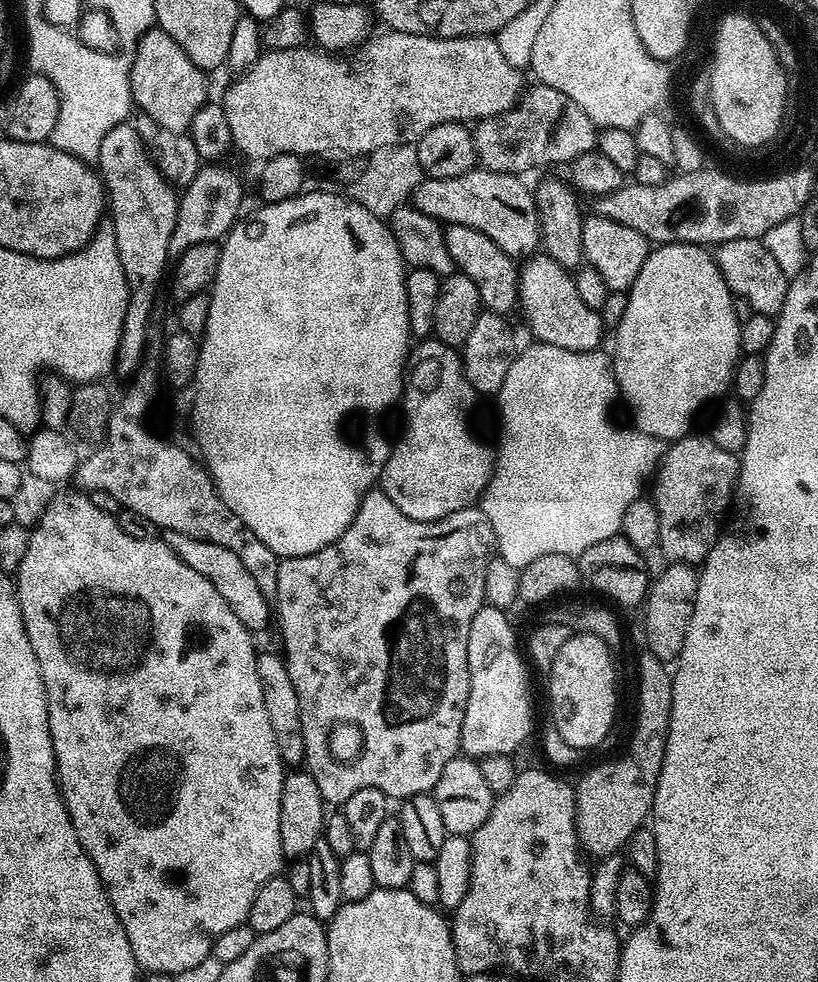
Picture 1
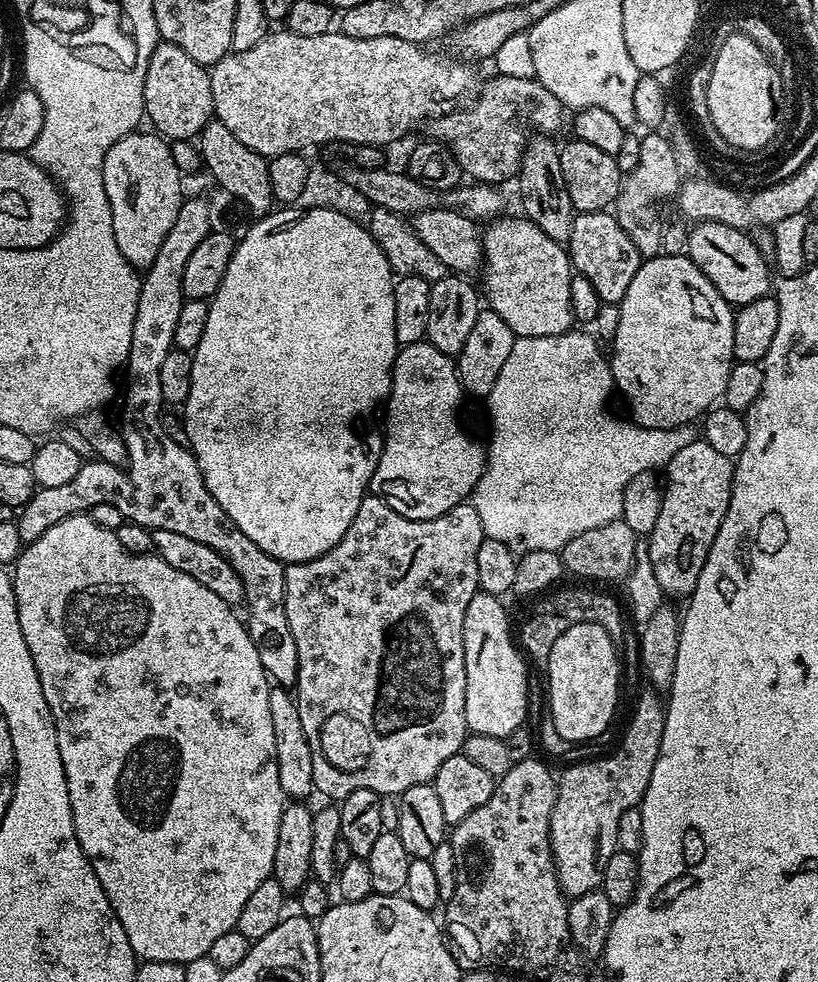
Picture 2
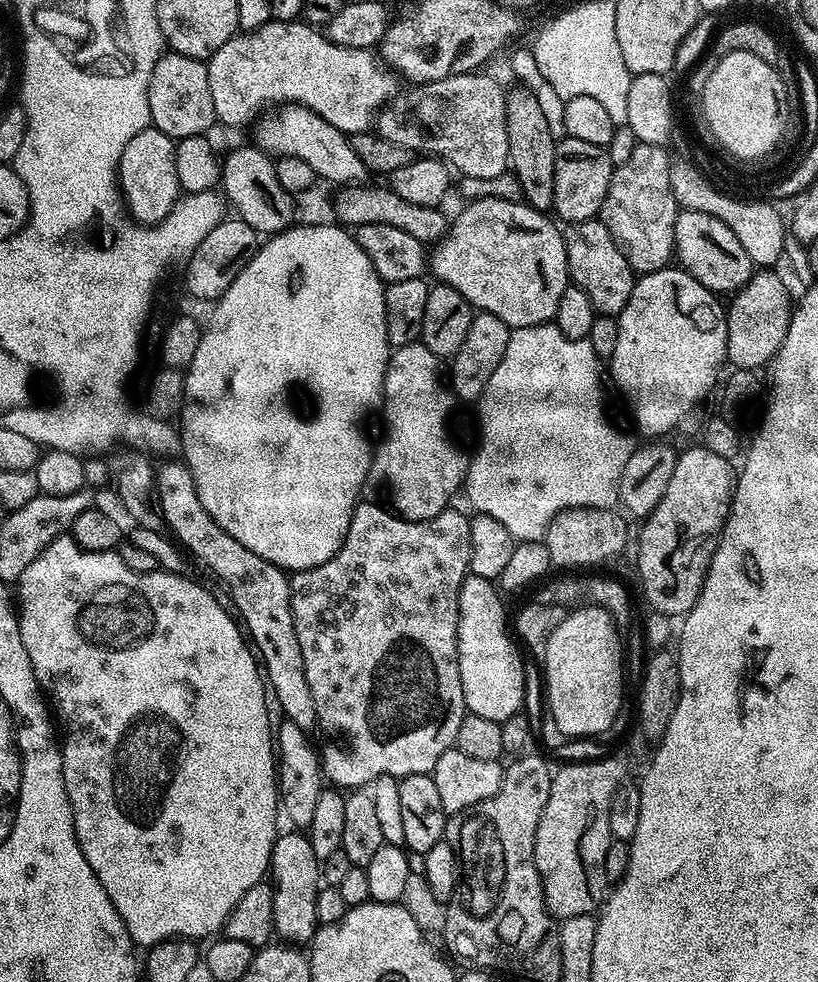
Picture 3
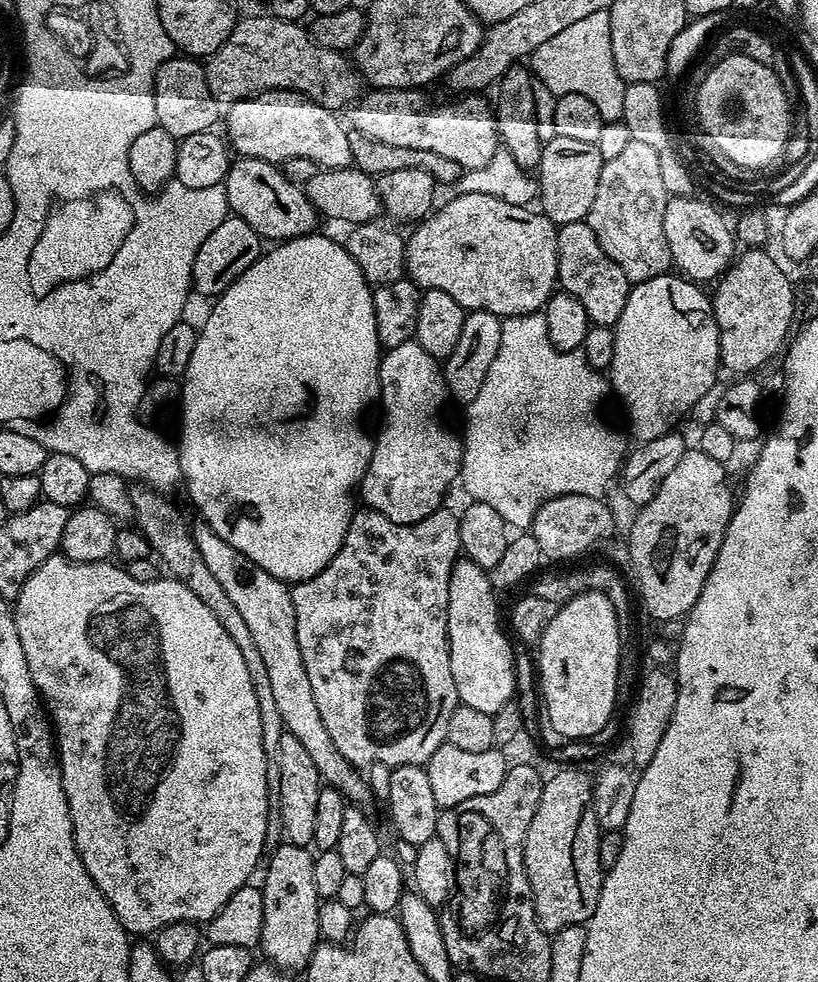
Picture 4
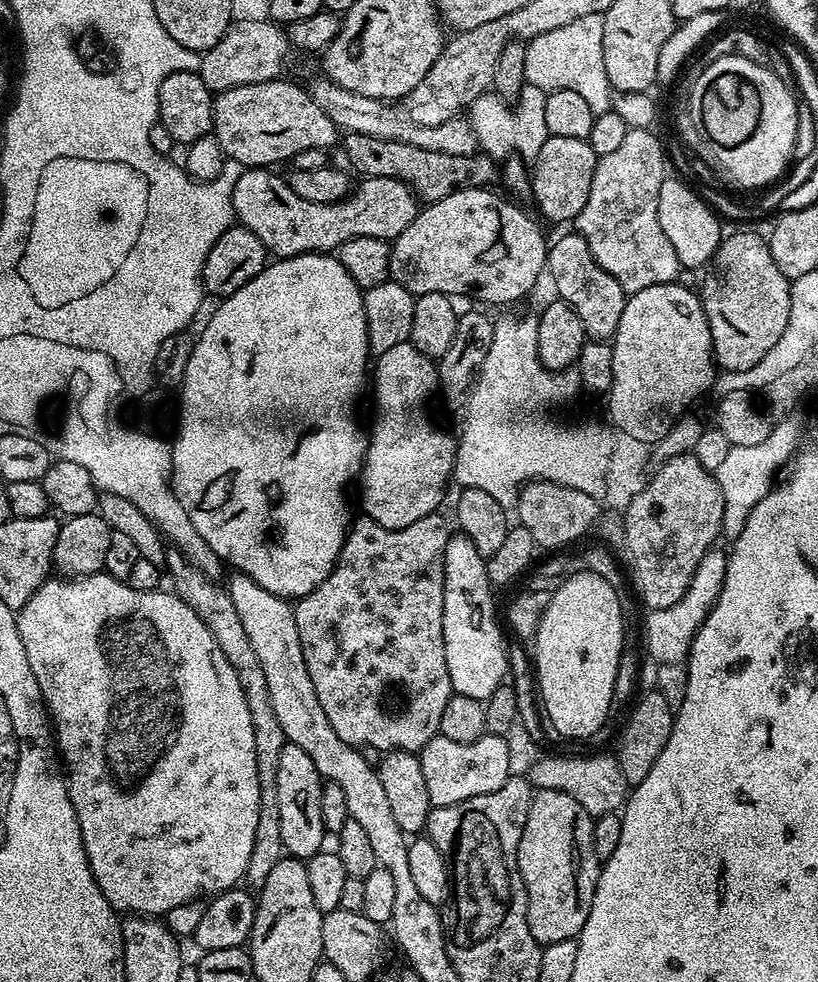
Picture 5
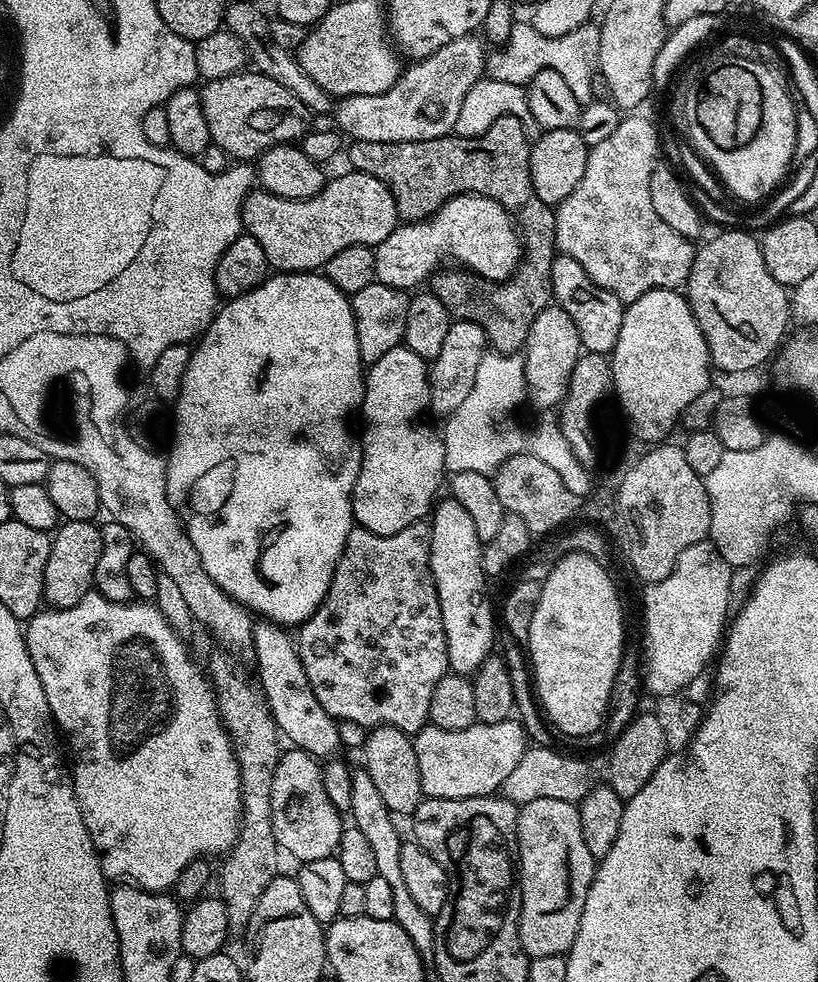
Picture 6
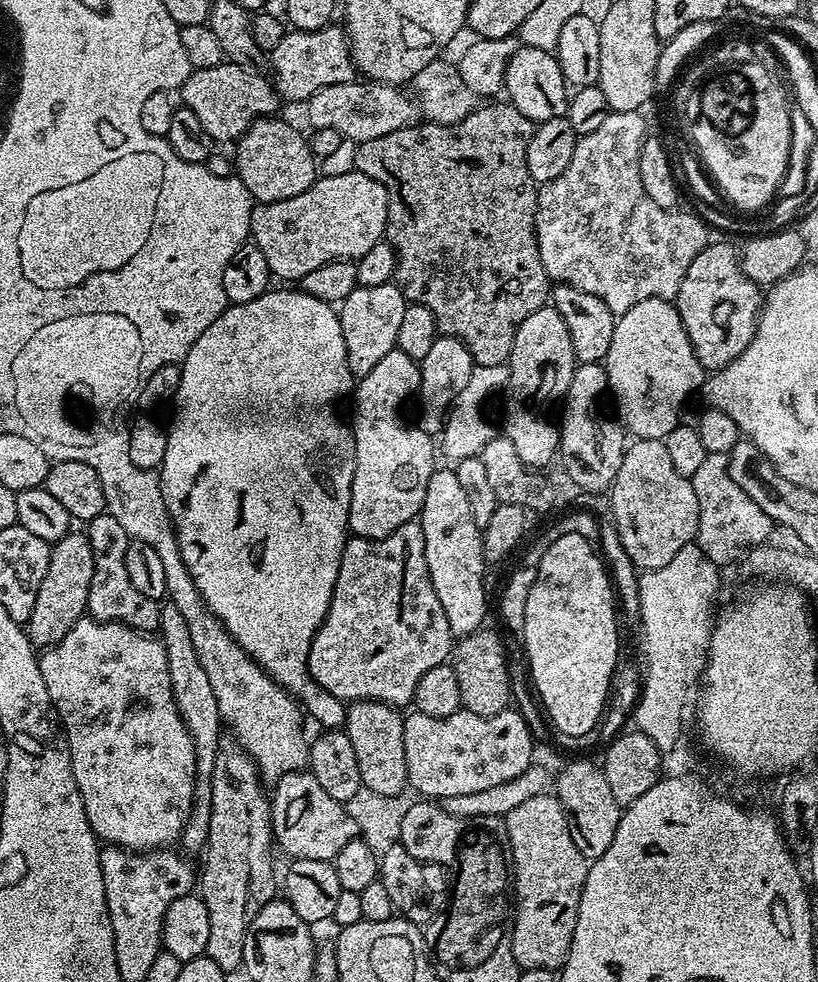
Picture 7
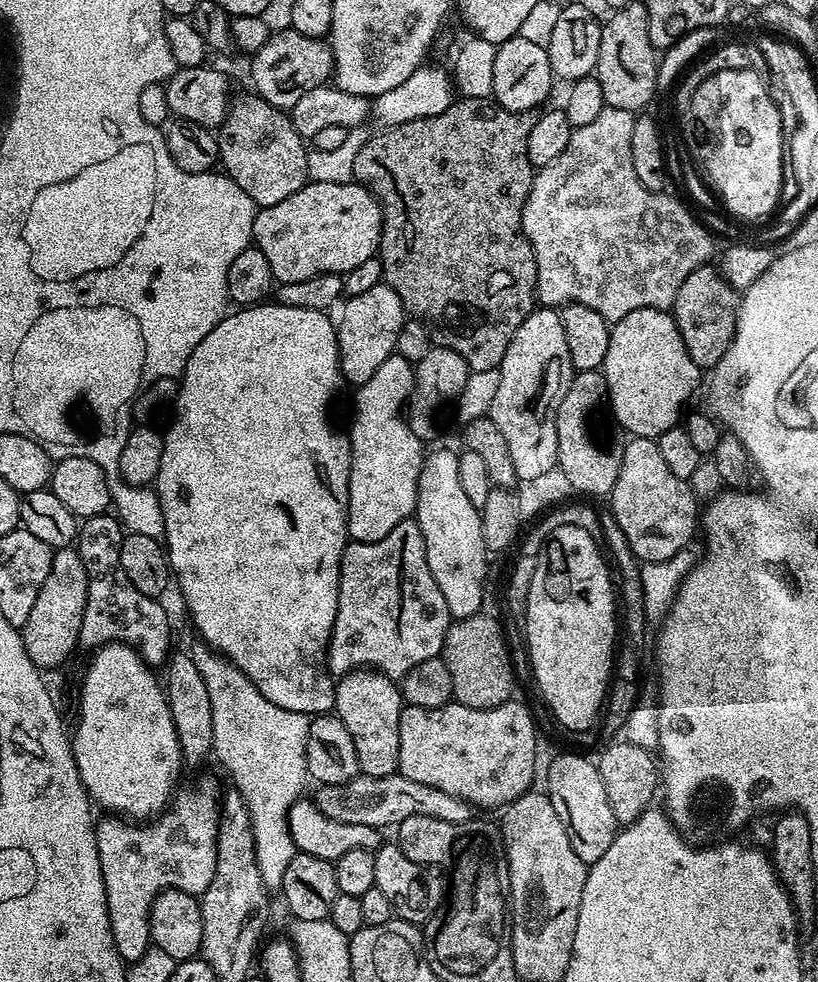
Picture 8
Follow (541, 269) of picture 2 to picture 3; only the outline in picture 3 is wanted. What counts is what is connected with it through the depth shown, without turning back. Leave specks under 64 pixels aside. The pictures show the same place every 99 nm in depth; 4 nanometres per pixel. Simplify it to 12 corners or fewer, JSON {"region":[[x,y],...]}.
{"region":[[519,199],[464,204],[439,283],[509,329],[555,321],[563,231]]}

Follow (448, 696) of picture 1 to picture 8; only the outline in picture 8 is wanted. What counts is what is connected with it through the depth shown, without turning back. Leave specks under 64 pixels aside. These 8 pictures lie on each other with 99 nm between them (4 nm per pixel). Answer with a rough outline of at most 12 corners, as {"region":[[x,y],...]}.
{"region":[[406,519],[344,547],[336,678],[402,678],[453,619]]}

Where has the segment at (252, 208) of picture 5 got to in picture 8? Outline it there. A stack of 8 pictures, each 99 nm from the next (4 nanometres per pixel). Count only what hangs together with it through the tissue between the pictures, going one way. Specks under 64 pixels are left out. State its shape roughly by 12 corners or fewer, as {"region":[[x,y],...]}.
{"region":[[312,180],[260,208],[273,281],[373,259],[383,225],[364,185]]}

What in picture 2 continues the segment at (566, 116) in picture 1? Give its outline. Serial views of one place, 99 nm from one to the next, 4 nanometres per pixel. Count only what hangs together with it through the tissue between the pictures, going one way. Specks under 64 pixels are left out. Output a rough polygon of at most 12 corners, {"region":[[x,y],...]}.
{"region":[[499,74],[427,121],[461,173],[504,186],[566,109],[535,78]]}

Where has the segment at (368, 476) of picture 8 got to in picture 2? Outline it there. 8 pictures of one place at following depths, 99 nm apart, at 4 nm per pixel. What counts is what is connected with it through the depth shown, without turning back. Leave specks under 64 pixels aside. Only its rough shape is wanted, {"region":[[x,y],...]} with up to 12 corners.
{"region":[[427,339],[392,367],[371,495],[411,520],[465,503],[486,448],[458,364]]}

